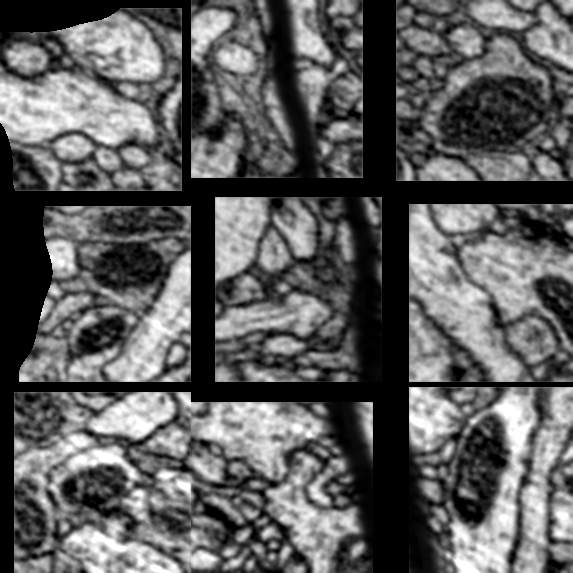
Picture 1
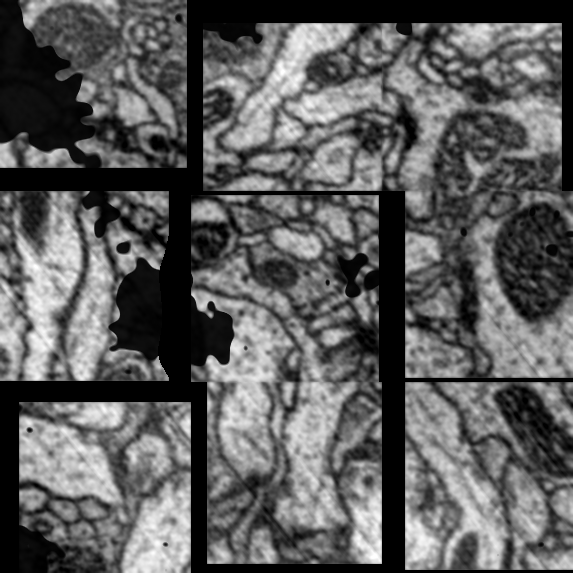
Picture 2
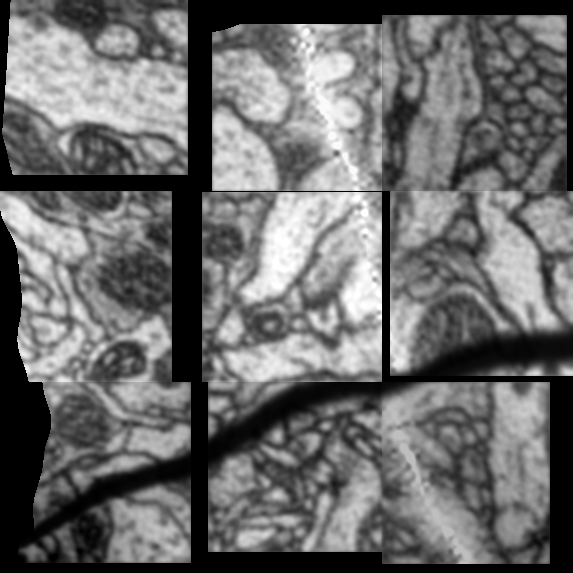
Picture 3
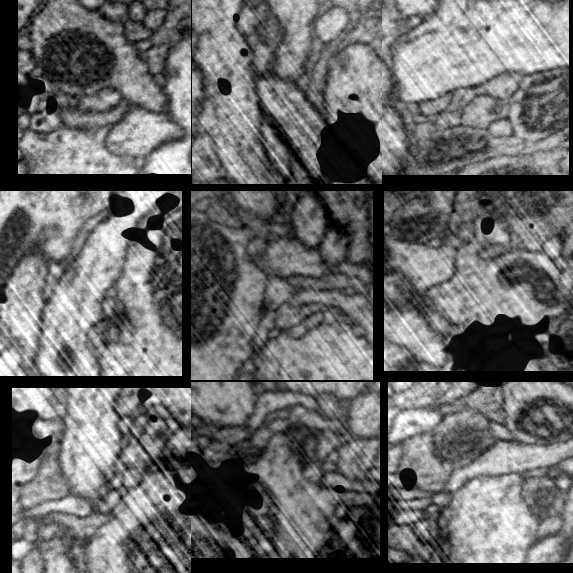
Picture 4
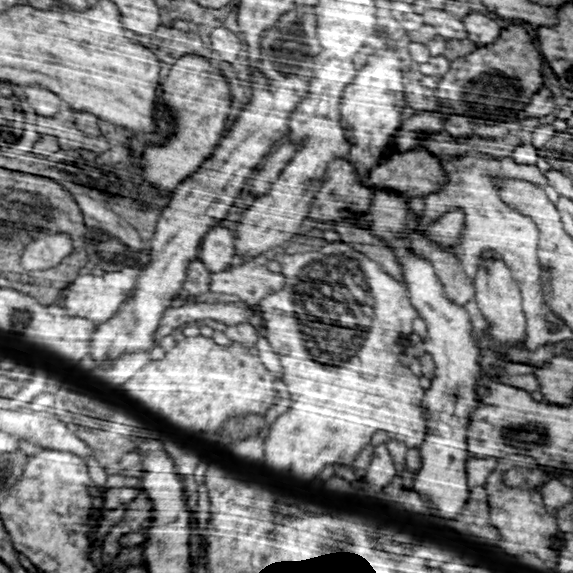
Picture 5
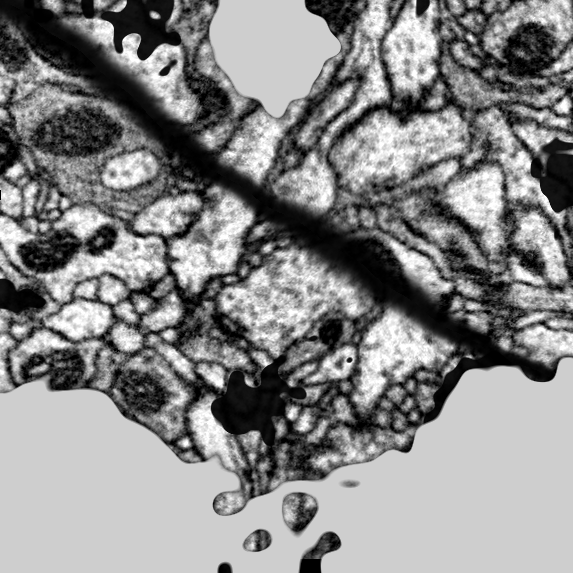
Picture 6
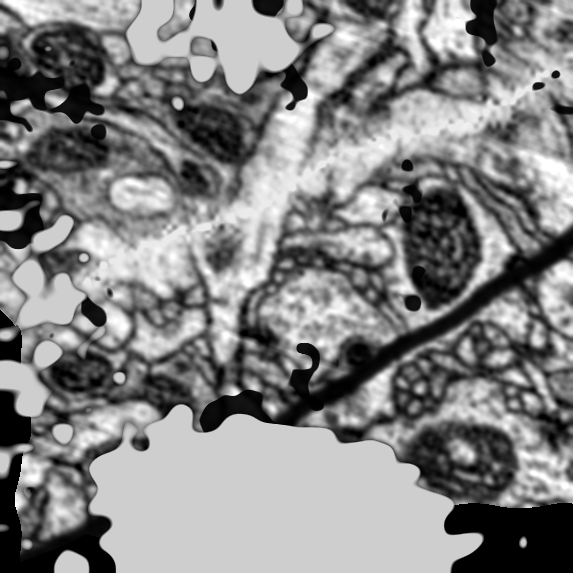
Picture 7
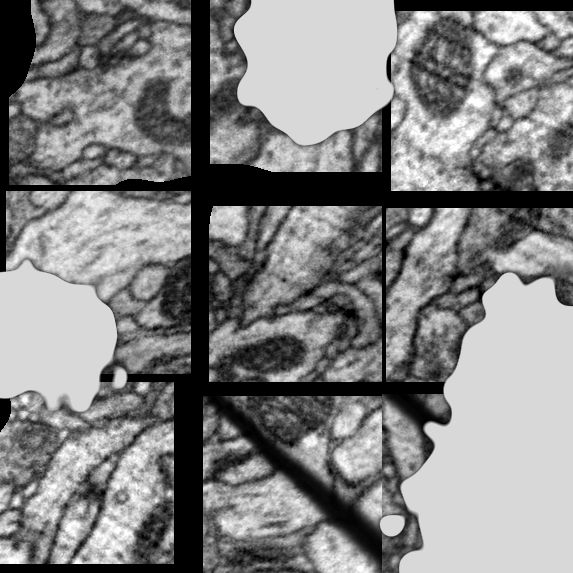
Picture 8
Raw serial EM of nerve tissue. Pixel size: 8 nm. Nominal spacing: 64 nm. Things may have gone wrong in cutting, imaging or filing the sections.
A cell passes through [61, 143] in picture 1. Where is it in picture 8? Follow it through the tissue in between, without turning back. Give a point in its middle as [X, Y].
[147, 284]

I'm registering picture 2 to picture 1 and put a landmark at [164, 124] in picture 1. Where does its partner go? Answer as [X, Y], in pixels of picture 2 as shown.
[115, 471]

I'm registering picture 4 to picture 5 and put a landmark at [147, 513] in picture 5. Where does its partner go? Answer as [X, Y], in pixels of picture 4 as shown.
[397, 536]

